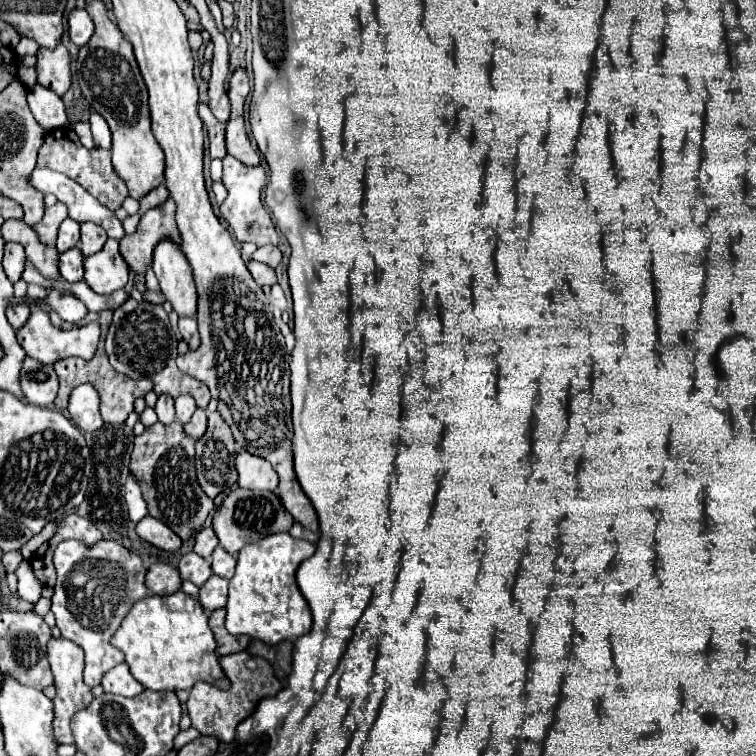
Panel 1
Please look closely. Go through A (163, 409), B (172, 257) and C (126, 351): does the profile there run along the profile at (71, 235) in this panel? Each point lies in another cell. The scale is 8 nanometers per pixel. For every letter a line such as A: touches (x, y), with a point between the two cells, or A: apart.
A: apart
B: apart
C: apart

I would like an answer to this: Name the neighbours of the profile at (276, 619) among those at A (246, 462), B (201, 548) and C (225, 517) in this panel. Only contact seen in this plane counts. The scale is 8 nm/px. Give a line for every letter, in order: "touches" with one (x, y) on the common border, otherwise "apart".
A: apart
B: apart
C: touches (262, 538)

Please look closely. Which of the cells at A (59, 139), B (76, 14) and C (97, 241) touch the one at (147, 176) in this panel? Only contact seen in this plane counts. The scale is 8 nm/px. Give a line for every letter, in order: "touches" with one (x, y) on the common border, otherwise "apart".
A: touches (117, 173)
B: touches (93, 24)
C: apart

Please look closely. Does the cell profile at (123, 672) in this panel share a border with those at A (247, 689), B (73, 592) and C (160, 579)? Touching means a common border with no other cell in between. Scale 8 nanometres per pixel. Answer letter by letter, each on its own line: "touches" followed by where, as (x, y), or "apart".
A: apart
B: touches (110, 669)
C: apart

